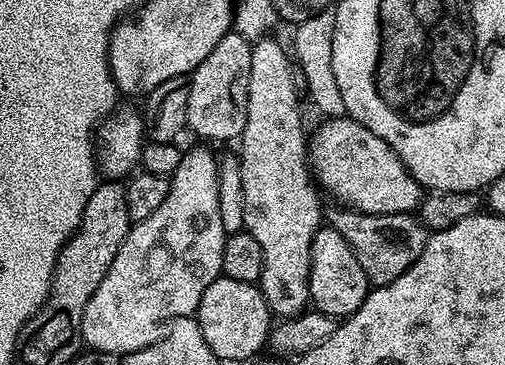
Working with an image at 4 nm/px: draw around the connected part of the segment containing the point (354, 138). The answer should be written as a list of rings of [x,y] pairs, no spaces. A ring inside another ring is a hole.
[[[348,115],[333,116],[322,122],[324,124],[309,136],[309,167],[314,183],[324,193],[327,191],[329,195],[336,196],[340,205],[369,214],[414,213],[418,209],[425,196],[424,189],[412,178],[395,151],[381,138],[377,138],[373,130],[365,130],[365,126],[361,126]]]

